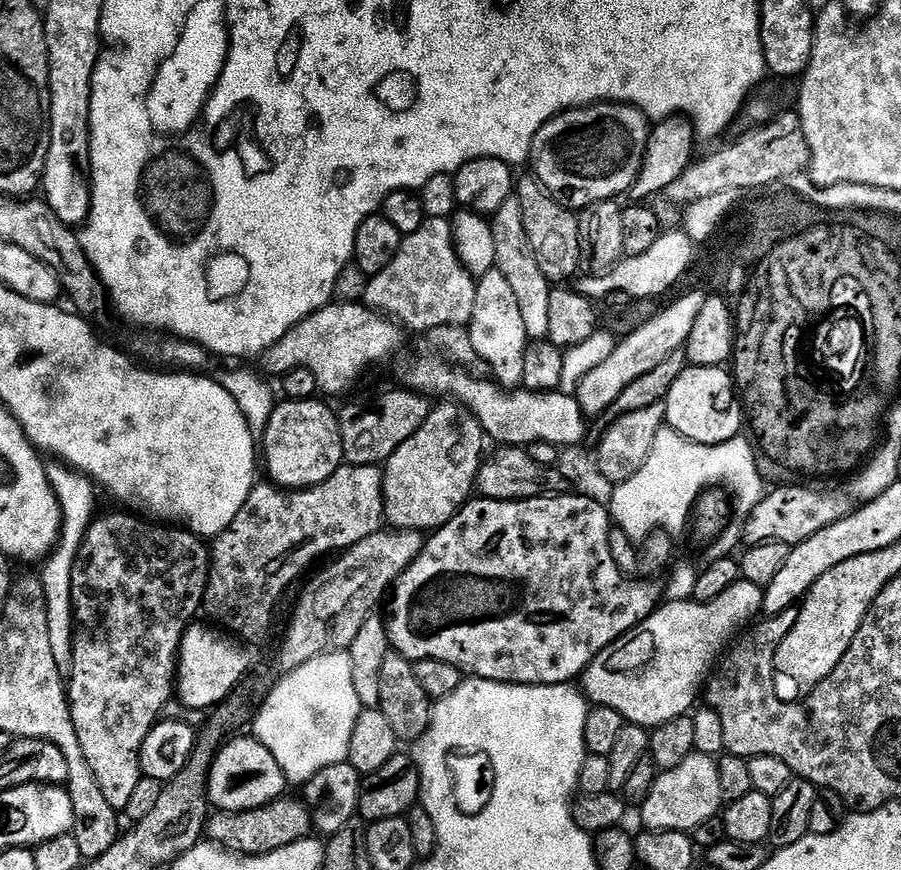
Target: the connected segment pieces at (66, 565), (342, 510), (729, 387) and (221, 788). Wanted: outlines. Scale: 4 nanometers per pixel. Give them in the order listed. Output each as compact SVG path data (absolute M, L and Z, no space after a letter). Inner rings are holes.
M58 466L49 473L52 488L56 491L61 509L61 532L60 540L53 549L51 556L45 561L44 570L40 572L43 582L44 597L47 600L47 625L50 628L50 650L54 653L55 661L58 662L60 675L69 677L72 673L75 623L74 594L74 562L83 549L84 539L87 536L88 527L94 519L94 504L96 490L93 481L83 473L71 472L66 466Z
M345 463L329 480L313 488L285 490L275 483L267 483L260 482L253 487L238 518L234 518L234 522L221 536L215 537L210 548L206 612L221 624L216 623L221 629L235 634L244 642L264 640L271 634L272 623L276 620L276 607L284 591L319 556L353 548L358 542L381 531L386 524L384 474L377 465Z
M688 366L670 386L666 403L668 405L667 427L673 428L687 440L699 444L725 444L727 440L733 440L735 436L741 435L740 427L743 424L745 427L746 424L746 412L742 407L733 373L724 366Z
M251 739L225 743L211 763L206 778L206 796L211 803L213 800L217 804L217 809L225 812L249 812L281 799L282 792L276 789L274 781L268 780L271 776L281 775L280 767L276 765L276 760L265 744L260 743L259 739Z

